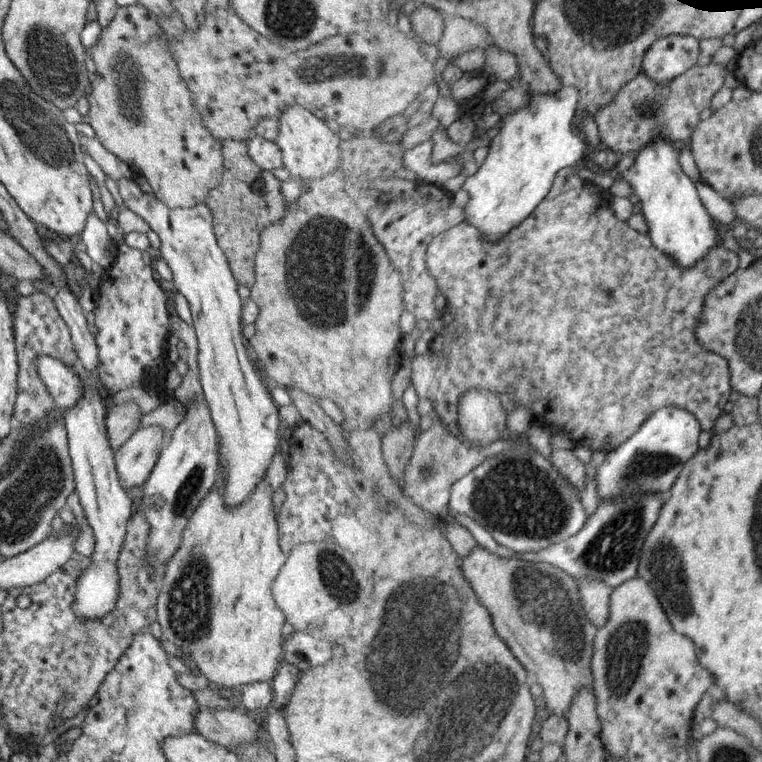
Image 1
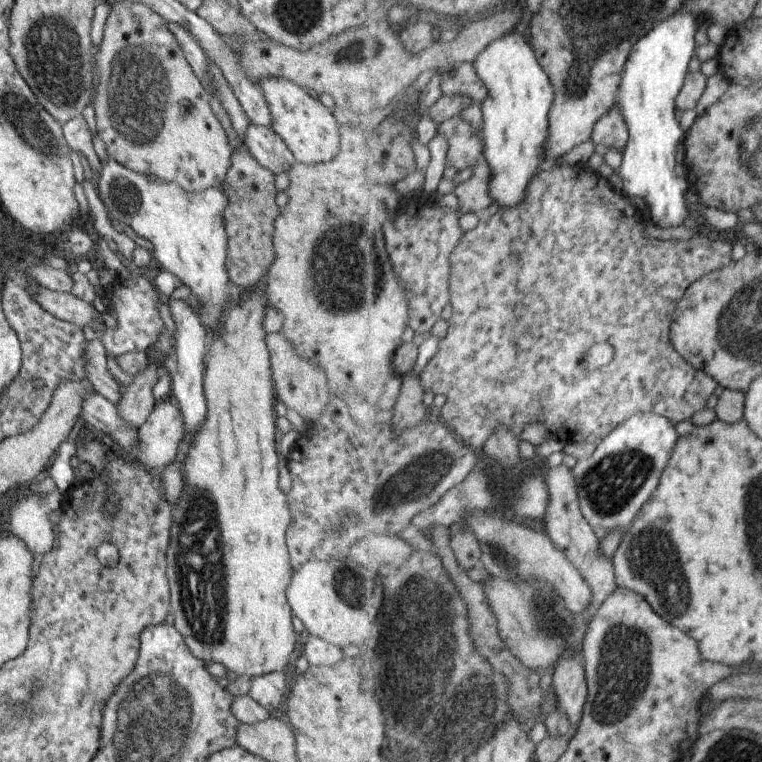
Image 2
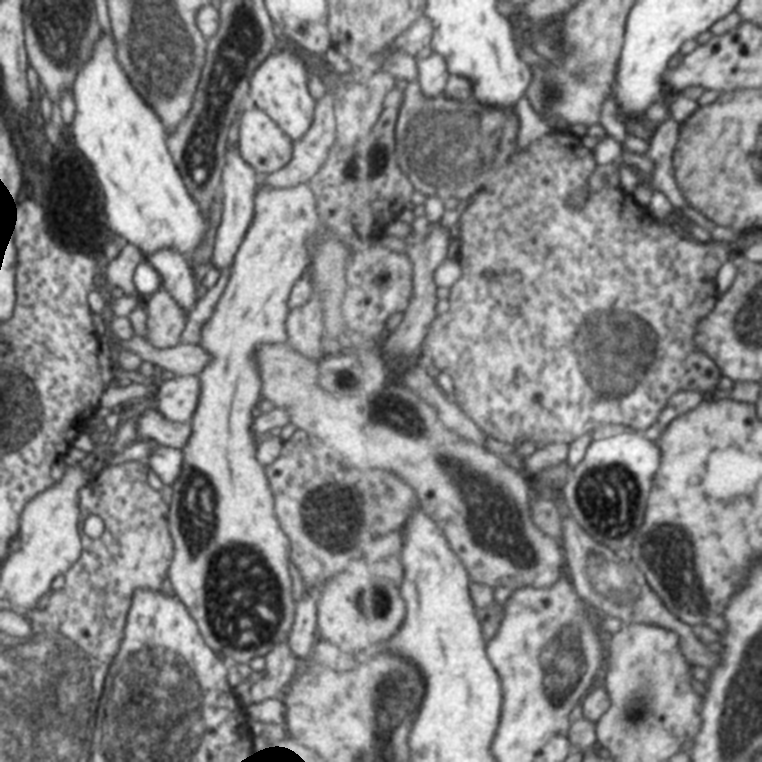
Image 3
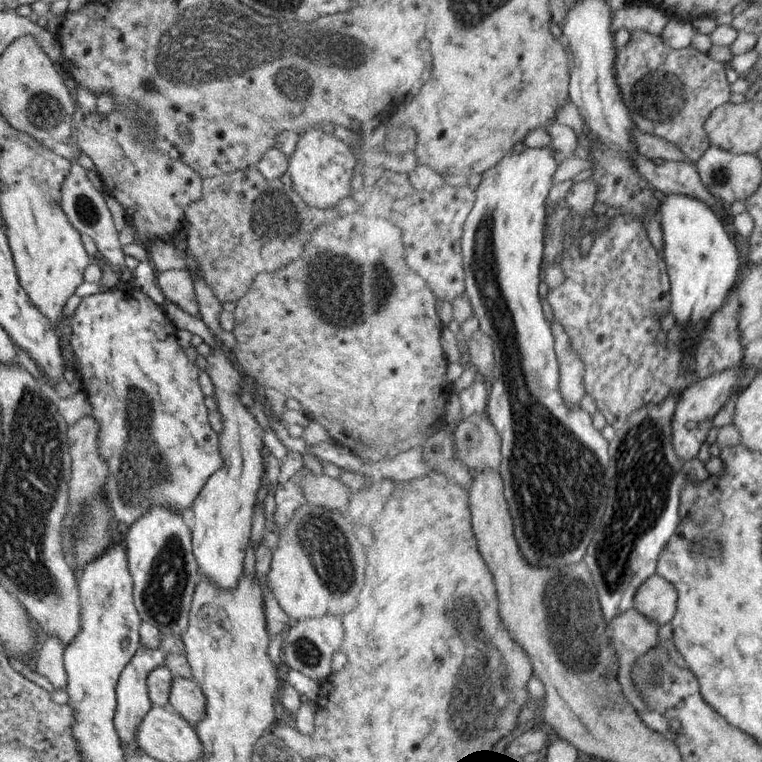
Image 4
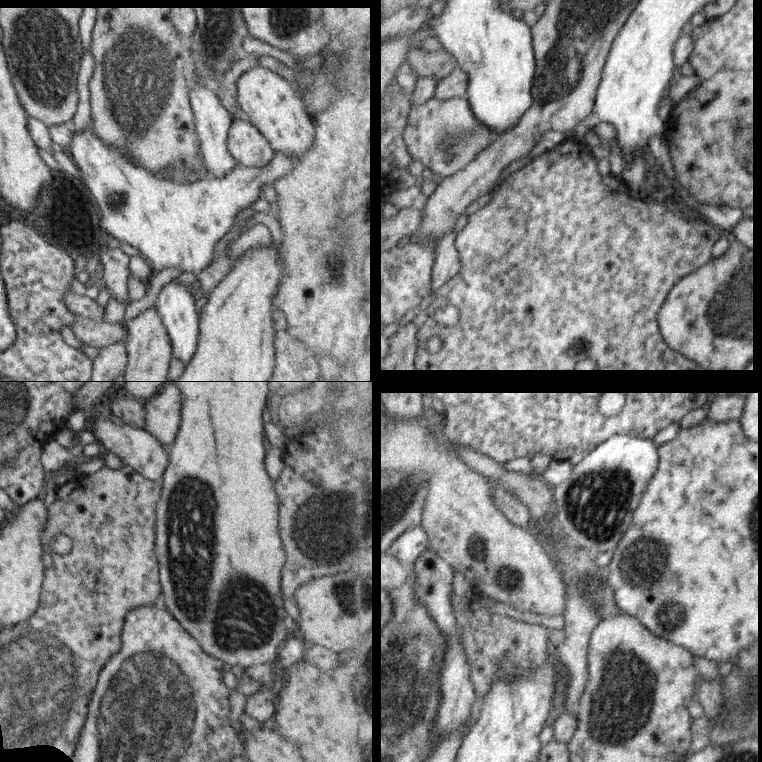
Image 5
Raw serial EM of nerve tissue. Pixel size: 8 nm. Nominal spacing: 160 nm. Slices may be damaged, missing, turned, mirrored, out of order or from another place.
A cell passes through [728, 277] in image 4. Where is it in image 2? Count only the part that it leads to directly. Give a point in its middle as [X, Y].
[656, 74]

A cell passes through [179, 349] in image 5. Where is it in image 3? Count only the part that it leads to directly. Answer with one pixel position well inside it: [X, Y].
[176, 277]

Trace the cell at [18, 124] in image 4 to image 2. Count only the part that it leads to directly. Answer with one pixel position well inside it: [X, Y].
[50, 19]

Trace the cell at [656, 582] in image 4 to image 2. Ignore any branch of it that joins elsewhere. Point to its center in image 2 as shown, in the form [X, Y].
[646, 680]

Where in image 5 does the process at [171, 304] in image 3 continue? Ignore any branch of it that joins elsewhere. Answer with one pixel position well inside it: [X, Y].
[148, 349]

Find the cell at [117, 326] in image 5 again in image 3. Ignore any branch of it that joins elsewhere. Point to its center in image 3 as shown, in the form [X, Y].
[185, 359]

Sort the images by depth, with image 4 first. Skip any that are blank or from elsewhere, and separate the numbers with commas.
4, 1, 2, 5, 3

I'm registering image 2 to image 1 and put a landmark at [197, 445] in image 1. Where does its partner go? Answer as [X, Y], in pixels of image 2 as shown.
[194, 451]

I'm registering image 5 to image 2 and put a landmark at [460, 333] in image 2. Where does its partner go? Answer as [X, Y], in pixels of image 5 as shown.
[451, 321]

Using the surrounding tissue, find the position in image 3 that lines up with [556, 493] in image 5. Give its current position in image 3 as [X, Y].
[571, 480]

